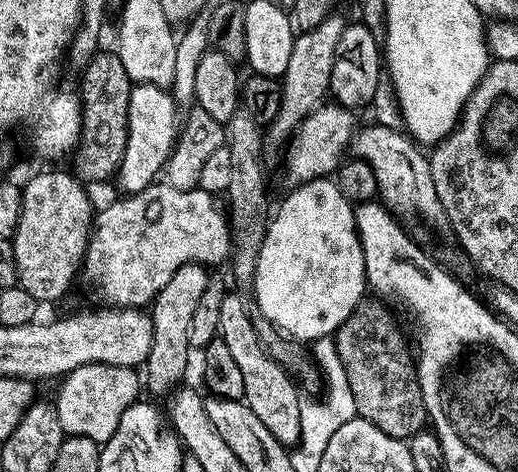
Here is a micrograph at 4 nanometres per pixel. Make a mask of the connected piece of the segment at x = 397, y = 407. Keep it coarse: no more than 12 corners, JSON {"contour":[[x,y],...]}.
{"contour":[[364,302],[333,336],[358,418],[407,441],[428,426],[412,352],[367,339]]}

